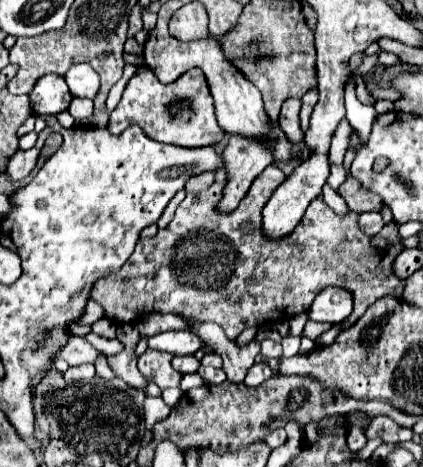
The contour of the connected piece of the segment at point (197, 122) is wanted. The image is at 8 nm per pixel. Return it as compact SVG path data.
M199 68L187 70L173 84L161 84L151 70L143 70L143 72L135 74L127 82L121 102L111 112L107 130L111 134L121 134L127 126L133 126L133 124L141 126L141 130L151 140L185 146L185 148L215 146L225 136L225 132L219 128L219 124L215 120L209 86Z

